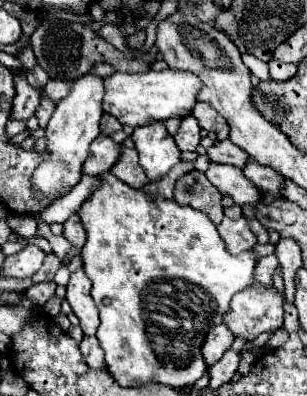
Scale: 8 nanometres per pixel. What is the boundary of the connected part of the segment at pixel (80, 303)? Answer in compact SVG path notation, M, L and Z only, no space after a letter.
M82 267L70 275L66 301L70 303L74 315L80 319L84 335L94 335L98 329L98 309L94 305L94 299L90 297L90 279L86 277Z

